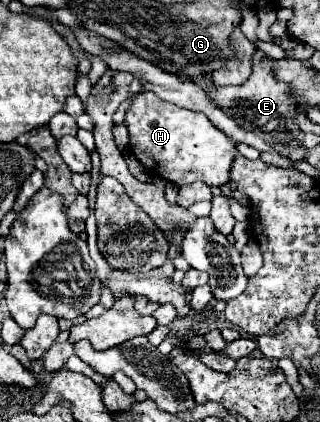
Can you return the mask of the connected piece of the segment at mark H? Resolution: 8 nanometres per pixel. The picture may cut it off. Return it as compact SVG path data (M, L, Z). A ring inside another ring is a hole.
M141 91L131 97L125 123L131 139L129 145L133 147L131 153L151 175L157 173L175 185L203 181L209 187L221 187L229 181L229 169L237 155L235 143L203 113L163 101L153 91Z

